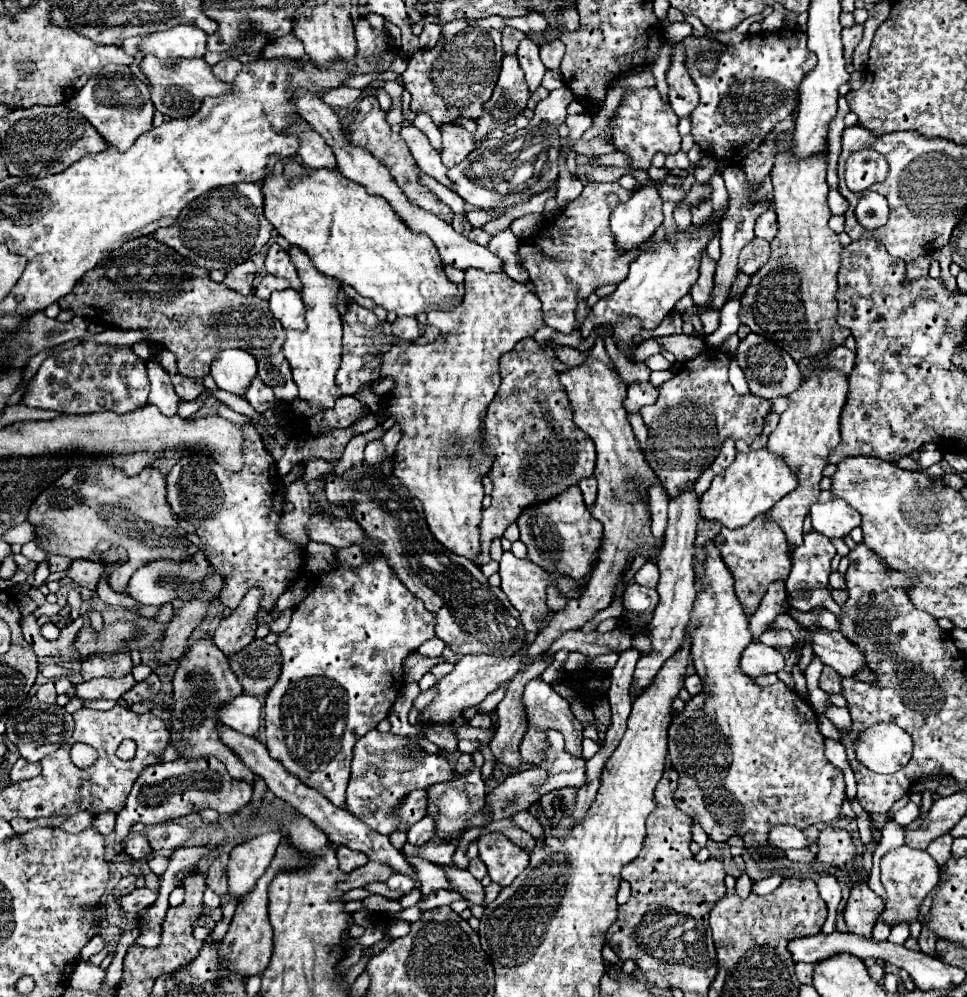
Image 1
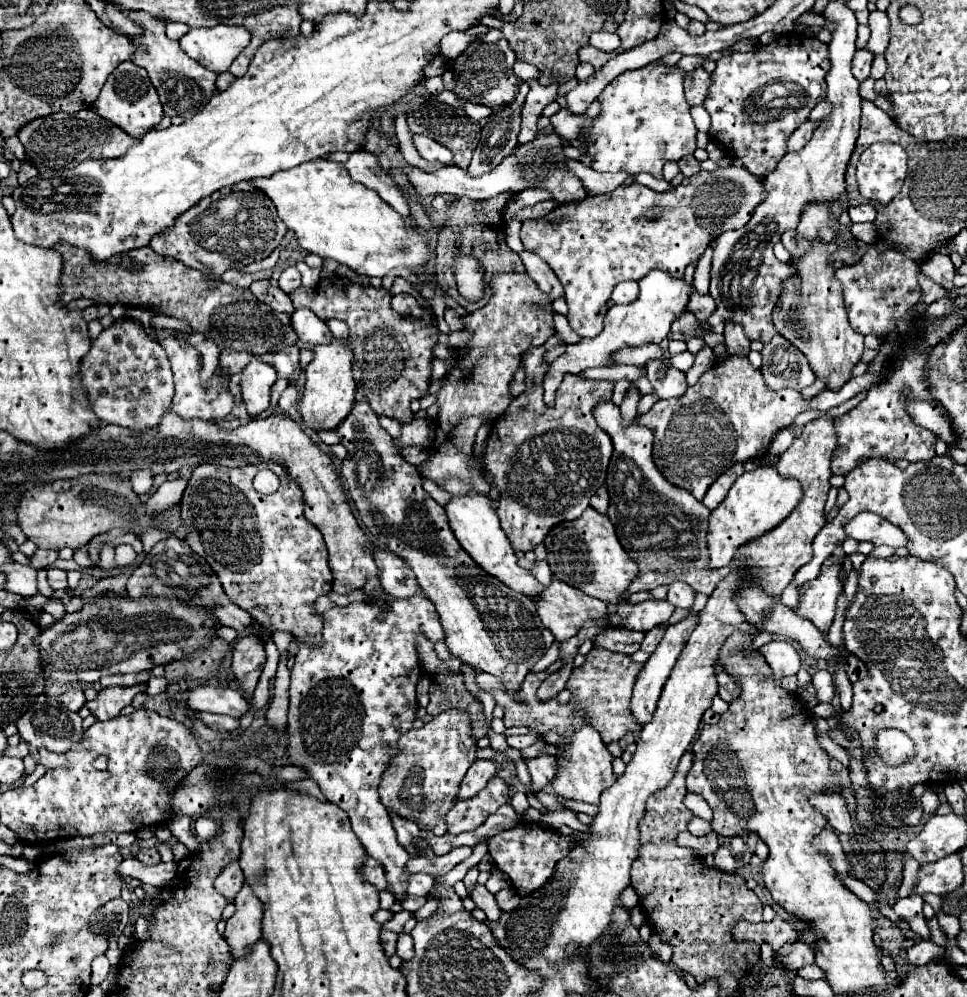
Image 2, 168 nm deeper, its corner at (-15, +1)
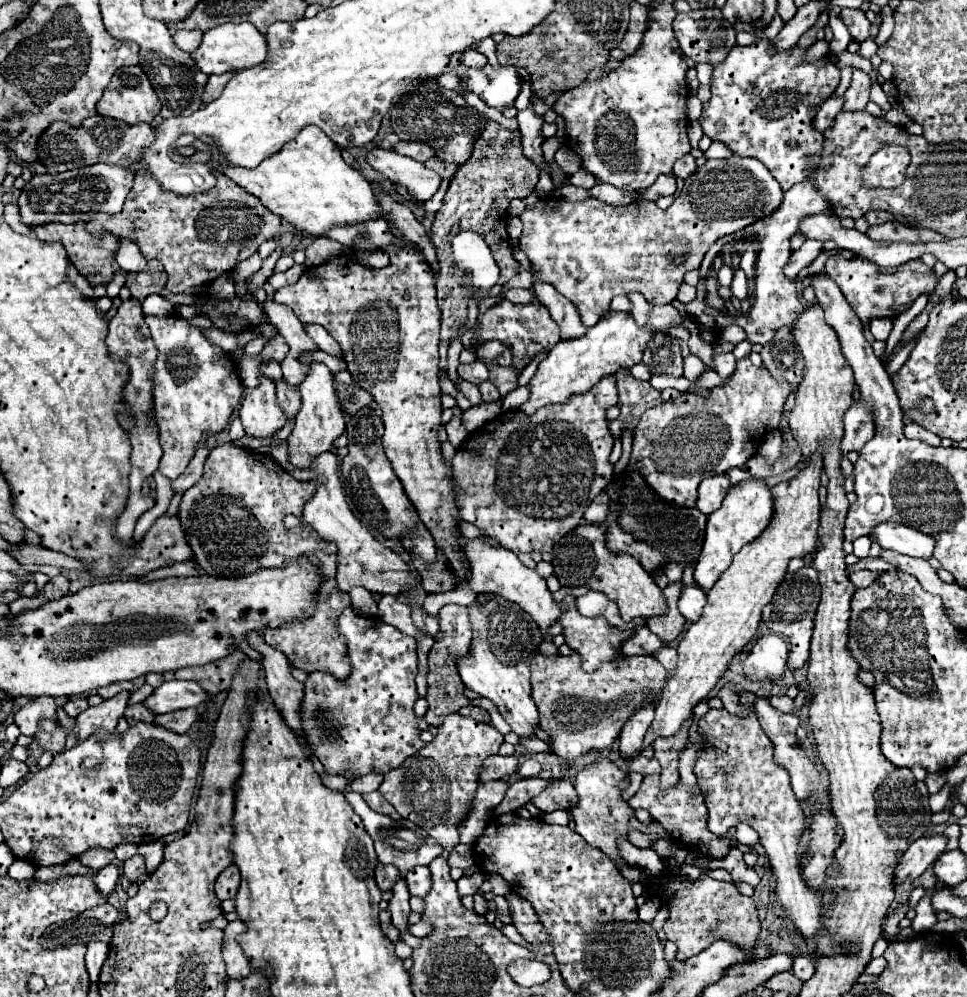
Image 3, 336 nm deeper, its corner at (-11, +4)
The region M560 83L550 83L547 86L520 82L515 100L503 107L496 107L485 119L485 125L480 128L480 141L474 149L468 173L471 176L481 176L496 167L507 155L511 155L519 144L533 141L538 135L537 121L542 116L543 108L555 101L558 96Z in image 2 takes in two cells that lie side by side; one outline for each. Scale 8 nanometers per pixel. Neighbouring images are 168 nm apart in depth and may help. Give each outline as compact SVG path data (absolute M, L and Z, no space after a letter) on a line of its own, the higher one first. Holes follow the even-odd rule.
M520 82L515 100L503 107L496 107L480 128L480 141L474 149L468 173L481 176L496 167L519 146L523 102L531 84Z
M550 83L547 86L531 84L523 102L519 144L531 142L537 137L537 121L542 116L543 108L556 100L559 86L560 83Z

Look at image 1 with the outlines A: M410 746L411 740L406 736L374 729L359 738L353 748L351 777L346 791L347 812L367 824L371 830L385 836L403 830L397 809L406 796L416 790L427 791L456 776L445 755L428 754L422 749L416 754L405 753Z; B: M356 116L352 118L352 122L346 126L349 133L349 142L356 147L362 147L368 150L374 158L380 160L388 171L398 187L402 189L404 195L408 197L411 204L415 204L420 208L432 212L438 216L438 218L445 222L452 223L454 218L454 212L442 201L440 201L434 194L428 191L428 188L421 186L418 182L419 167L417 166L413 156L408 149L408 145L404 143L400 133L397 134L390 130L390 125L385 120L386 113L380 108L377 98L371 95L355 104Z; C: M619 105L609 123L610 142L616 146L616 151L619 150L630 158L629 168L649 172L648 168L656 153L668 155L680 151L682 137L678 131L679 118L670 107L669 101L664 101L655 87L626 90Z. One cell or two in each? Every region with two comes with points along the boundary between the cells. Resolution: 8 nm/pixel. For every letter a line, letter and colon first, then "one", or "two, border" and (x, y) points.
A: one
B: one
C: one

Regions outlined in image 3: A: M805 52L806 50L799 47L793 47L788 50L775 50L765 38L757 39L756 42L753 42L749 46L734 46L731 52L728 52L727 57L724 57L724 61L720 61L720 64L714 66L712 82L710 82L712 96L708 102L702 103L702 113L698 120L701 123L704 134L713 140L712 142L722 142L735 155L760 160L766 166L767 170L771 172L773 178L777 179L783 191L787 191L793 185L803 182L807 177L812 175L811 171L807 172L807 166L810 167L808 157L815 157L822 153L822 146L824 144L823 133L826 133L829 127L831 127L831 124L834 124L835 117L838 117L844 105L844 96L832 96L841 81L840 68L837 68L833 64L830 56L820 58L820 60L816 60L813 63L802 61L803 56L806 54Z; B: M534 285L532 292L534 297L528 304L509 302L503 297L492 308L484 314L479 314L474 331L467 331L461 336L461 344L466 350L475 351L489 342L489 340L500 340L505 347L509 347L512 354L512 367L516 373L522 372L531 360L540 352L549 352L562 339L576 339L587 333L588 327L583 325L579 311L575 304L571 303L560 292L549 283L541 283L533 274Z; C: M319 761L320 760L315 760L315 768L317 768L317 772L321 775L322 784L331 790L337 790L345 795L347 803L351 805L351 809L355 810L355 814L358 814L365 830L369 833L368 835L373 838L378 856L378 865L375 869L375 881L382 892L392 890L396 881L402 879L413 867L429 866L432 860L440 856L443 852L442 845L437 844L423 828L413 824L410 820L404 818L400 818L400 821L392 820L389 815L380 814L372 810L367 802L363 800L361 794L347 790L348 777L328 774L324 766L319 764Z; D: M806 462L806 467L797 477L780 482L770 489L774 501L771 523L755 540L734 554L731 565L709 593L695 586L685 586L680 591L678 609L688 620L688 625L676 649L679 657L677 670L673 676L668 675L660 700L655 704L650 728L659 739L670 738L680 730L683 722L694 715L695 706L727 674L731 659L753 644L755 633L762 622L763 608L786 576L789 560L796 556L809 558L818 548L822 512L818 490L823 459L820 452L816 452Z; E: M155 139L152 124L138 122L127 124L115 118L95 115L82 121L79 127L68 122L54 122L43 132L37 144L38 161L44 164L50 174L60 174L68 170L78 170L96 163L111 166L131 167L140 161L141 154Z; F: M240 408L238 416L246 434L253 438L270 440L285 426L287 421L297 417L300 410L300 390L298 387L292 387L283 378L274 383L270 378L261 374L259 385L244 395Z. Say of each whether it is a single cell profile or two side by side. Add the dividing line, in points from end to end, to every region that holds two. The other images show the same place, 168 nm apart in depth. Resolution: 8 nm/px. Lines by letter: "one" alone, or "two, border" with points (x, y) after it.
A: two, border (831, 94), (815, 112), (811, 121), (811, 125), (822, 133)
B: two, border (534, 297), (548, 310), (552, 320), (558, 326), (559, 335), (562, 338)
C: two, border (378, 863), (393, 864), (403, 875)
D: two, border (706, 593), (702, 613), (697, 620), (688, 623)
E: one
F: two, border (274, 383), (278, 406), (288, 420)

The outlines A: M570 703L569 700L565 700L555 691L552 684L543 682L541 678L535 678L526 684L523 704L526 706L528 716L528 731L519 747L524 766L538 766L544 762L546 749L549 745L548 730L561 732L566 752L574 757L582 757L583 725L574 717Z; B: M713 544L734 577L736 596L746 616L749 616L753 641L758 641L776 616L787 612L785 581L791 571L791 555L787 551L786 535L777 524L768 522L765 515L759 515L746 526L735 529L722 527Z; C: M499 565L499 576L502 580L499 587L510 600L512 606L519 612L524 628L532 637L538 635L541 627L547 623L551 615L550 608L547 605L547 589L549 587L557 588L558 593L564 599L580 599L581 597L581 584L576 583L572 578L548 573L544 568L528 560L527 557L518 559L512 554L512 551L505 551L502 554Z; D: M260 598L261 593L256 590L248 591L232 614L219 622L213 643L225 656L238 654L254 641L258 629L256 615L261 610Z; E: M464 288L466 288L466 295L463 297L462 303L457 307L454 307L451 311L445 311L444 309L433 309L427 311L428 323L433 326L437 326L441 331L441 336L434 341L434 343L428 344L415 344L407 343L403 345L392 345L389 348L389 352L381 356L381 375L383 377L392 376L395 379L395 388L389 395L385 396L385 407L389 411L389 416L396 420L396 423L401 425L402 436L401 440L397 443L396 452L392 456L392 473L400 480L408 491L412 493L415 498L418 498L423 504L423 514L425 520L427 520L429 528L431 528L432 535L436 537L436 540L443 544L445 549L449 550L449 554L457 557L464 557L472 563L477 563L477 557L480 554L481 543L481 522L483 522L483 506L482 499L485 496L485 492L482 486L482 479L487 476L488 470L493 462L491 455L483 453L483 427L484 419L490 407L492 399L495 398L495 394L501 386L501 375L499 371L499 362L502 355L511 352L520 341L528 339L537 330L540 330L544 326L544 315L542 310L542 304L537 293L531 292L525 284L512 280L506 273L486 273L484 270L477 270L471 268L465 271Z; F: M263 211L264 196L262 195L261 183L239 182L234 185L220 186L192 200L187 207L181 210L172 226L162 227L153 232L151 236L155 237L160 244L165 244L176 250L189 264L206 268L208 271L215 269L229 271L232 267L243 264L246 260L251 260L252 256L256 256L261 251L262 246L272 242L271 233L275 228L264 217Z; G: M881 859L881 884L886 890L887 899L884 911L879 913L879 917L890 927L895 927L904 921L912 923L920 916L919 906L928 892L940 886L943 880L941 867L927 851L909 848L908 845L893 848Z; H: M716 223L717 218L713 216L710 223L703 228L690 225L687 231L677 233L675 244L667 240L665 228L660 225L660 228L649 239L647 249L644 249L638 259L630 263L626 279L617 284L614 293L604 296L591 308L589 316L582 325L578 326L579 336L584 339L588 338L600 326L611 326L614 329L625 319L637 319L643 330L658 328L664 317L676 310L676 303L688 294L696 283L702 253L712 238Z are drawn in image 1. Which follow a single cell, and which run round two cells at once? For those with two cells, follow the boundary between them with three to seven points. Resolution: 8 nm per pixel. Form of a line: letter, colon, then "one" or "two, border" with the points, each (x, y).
A: one
B: two, border (784, 581), (774, 580), (766, 588), (755, 611), (749, 616)
C: one
D: one
E: one
F: one
G: one
H: one

